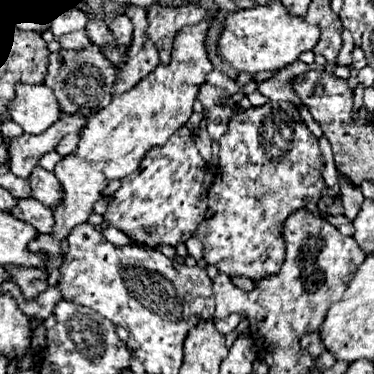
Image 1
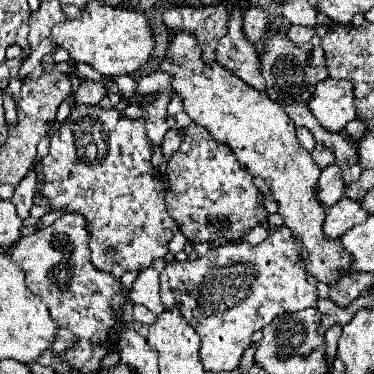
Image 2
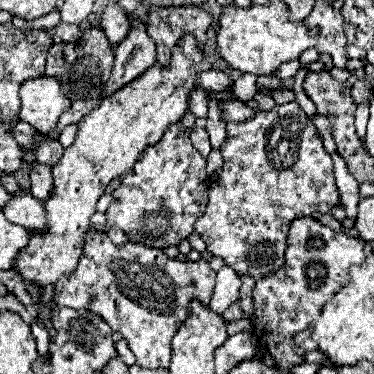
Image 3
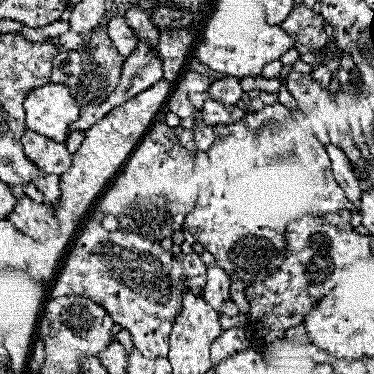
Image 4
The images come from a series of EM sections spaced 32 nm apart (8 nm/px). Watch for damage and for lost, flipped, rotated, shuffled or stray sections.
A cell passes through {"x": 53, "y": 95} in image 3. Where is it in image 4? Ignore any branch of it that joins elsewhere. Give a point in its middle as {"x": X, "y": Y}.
{"x": 50, "y": 108}

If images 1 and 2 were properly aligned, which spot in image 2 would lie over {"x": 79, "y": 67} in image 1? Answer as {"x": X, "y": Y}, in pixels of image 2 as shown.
{"x": 293, "y": 62}

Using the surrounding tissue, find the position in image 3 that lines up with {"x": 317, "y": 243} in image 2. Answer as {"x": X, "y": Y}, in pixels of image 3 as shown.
{"x": 56, "y": 243}

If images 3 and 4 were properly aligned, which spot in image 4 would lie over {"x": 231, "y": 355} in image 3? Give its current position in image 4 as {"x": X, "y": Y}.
{"x": 226, "y": 351}

